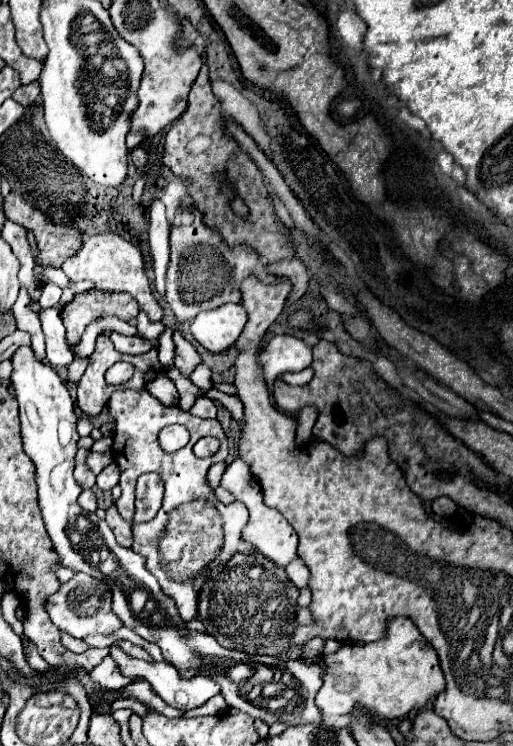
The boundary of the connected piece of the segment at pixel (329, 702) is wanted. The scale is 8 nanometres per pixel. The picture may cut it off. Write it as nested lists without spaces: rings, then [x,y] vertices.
[[[406,617],[392,619],[384,639],[352,647],[342,645],[336,653],[324,655],[324,663],[324,685],[316,695],[316,705],[324,717],[342,717],[360,709],[394,721],[410,711],[420,711],[446,687],[434,647],[428,645],[418,627]]]

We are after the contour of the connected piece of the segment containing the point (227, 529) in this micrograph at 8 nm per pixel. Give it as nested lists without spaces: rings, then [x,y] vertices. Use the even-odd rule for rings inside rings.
[[[216,501],[216,511],[222,517],[222,529],[224,529],[224,545],[218,553],[218,559],[228,559],[234,553],[250,553],[252,545],[242,539],[242,529],[248,523],[248,509],[244,503],[230,503],[222,505]]]

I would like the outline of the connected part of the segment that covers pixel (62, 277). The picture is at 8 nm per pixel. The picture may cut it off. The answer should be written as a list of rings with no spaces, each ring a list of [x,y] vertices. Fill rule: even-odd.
[[[51,266],[42,268],[42,275],[46,284],[55,284],[62,289],[68,286],[69,278],[64,274],[61,268],[54,268]]]

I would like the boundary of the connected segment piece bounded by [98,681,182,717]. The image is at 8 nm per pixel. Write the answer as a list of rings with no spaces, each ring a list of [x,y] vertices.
[[[140,681],[140,683],[130,683],[118,691],[98,691],[100,693],[100,699],[102,701],[114,701],[114,699],[134,699],[134,701],[140,701],[142,705],[150,707],[150,709],[156,709],[156,713],[162,713],[166,717],[180,717],[182,711],[170,707],[170,705],[164,705],[164,701],[160,701],[160,697],[152,691],[152,685],[148,681]]]

